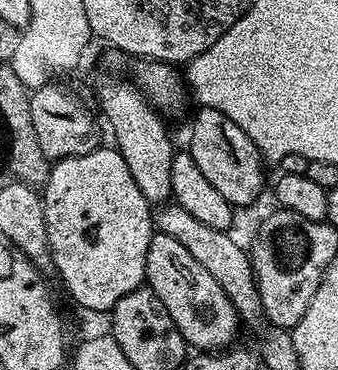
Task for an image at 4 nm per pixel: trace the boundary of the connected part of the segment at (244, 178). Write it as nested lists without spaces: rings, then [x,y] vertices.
[[[204,108],[196,112],[198,114],[193,118],[193,135],[189,138],[187,153],[193,157],[195,164],[199,164],[207,181],[235,208],[251,205],[265,186],[267,166],[259,148],[249,139],[247,132],[243,132],[235,120],[227,120],[223,112]]]

